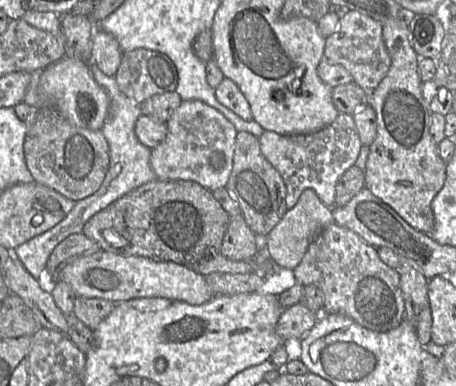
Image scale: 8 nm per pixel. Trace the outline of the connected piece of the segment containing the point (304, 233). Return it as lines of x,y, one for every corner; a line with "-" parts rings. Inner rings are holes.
305,189
296,205
287,210
280,222
266,236
265,253
276,265
294,270
301,262
310,243
333,222
332,208
326,206
313,189

